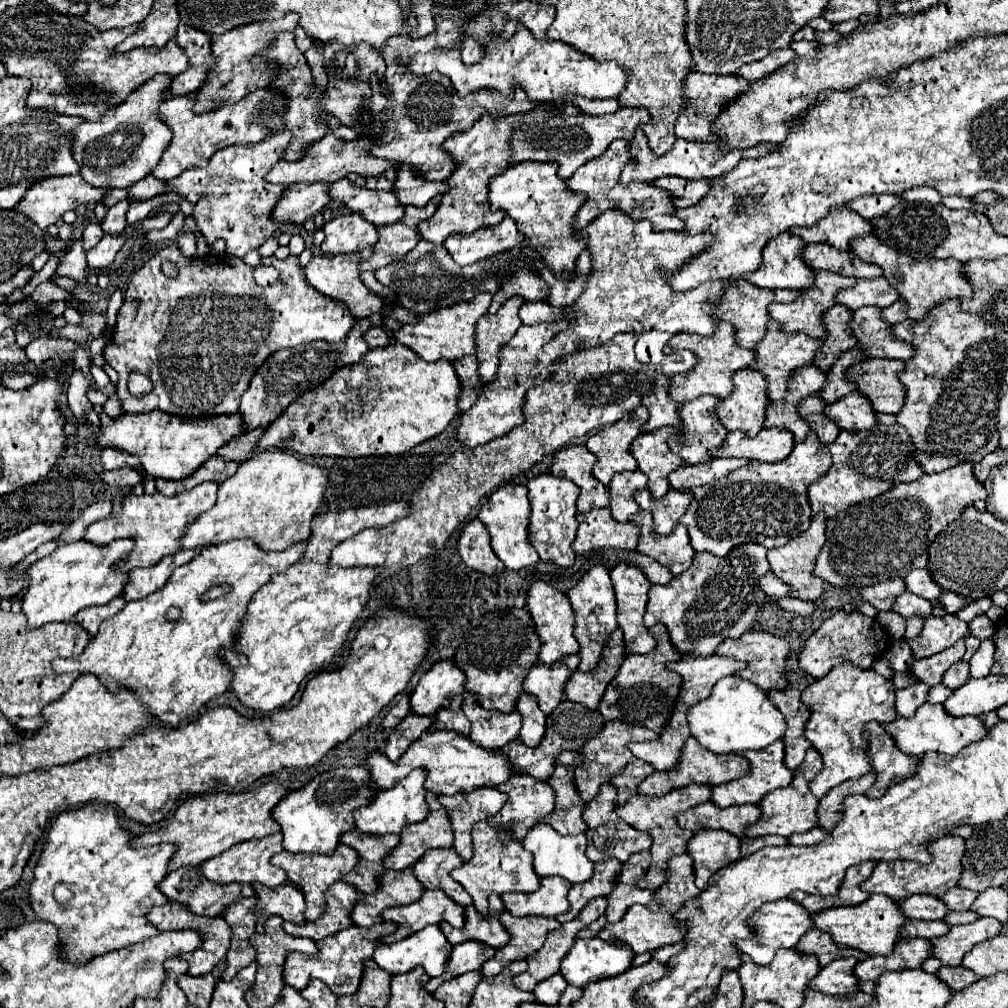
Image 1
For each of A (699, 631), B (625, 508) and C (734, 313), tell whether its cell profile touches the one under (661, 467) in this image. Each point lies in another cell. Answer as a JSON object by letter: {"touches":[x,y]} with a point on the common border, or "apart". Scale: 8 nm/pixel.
{"A":"apart","B":{"touches":[646,475]},"C":"apart"}

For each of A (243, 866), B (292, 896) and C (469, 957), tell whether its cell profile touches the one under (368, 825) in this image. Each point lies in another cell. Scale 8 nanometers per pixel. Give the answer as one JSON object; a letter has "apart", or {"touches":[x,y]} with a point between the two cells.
{"A":"apart","B":"apart","C":"apart"}

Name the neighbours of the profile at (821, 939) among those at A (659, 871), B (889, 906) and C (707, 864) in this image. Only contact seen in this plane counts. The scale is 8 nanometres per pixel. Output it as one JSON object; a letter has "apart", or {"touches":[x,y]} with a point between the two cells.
{"A":"apart","B":{"touches":[838,944]},"C":"apart"}

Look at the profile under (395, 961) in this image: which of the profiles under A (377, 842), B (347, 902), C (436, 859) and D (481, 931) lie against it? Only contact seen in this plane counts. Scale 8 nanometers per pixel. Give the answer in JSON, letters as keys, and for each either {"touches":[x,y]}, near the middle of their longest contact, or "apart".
{"A":"apart","B":"apart","C":"apart","D":{"touches":[445,936]}}

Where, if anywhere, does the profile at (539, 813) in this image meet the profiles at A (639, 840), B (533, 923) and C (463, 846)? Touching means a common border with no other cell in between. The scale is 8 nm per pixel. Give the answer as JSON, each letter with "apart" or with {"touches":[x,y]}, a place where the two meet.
{"A":"apart","B":"apart","C":{"touches":[503,804]}}

